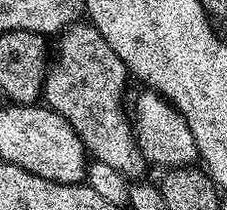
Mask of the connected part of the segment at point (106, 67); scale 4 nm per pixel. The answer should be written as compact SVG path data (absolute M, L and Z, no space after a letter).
M78 20L62 30L55 42L55 53L45 72L44 105L59 112L79 136L85 153L94 162L115 168L125 179L137 180L147 169L147 163L131 129L127 106L121 103L125 81L130 81L129 69L115 56L111 44L85 20Z

